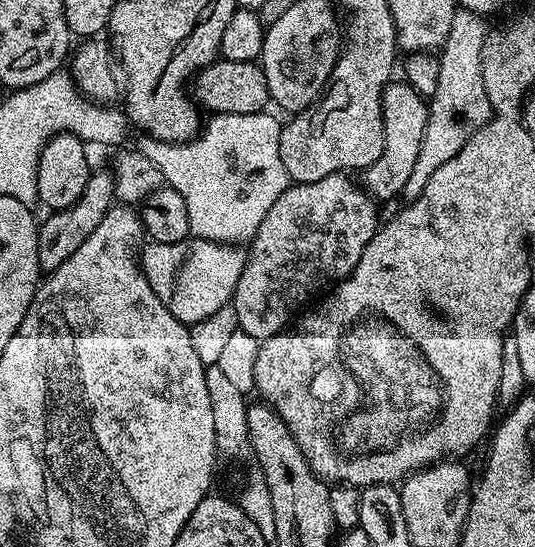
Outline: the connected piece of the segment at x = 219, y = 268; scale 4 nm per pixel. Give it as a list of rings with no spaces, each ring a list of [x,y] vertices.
[[[201,237],[178,243],[149,240],[138,253],[138,264],[150,287],[154,287],[154,295],[162,299],[166,311],[170,311],[174,319],[189,327],[202,319],[210,319],[210,315],[231,302],[245,260],[245,250],[239,244],[207,241]]]

